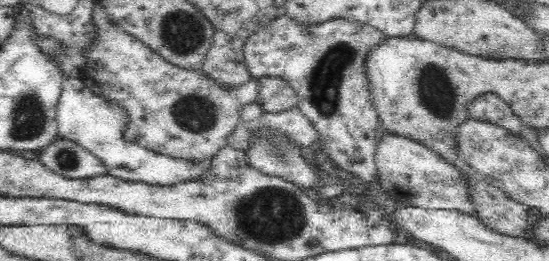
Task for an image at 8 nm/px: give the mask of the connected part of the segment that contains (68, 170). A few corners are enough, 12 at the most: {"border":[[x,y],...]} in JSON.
{"border":[[57,137],[37,159],[69,179],[106,174],[96,155]]}

